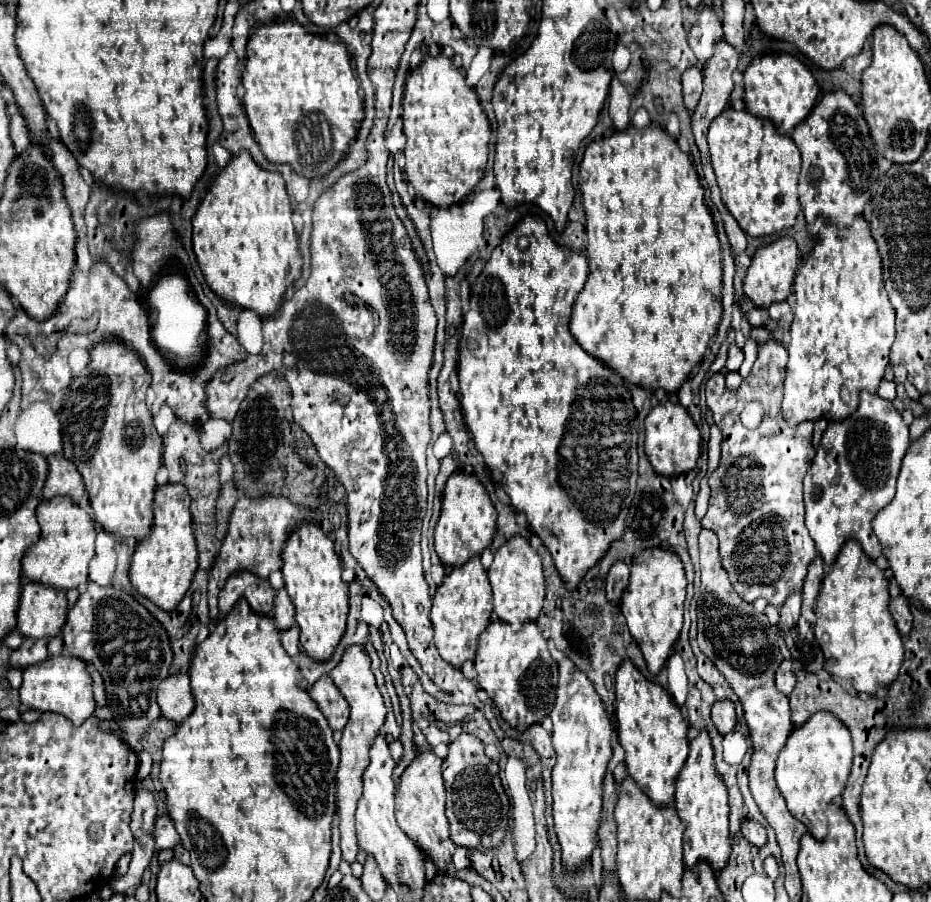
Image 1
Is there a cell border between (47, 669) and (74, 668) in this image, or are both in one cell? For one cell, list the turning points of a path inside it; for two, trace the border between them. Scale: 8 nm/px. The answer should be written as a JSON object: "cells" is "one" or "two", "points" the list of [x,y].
{"cells":"one","points":[[61,677]]}

